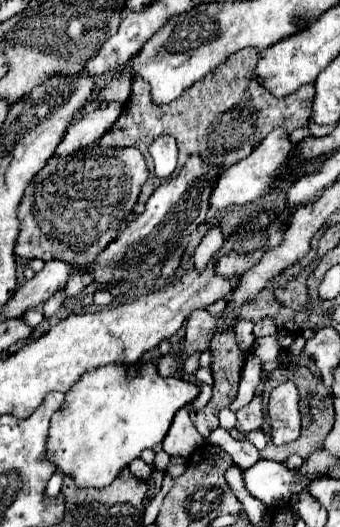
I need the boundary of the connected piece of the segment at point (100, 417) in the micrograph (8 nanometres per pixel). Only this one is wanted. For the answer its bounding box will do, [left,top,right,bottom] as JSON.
[47,358,201,488]

